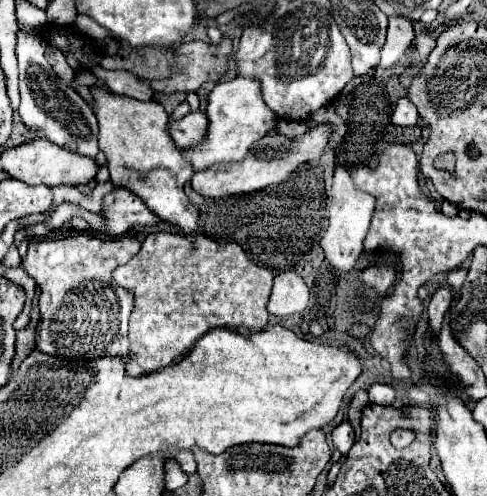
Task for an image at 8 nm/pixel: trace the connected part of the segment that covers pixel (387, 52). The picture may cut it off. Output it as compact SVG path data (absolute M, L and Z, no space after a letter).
M389 17L389 29L387 29L387 41L381 49L381 61L379 67L389 69L397 61L401 61L407 51L411 49L415 39L413 23L405 17Z

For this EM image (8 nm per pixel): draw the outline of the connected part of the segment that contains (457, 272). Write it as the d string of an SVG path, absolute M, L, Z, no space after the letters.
M459 267L459 269L453 269L453 271L447 275L447 283L453 287L453 291L455 291L455 293L459 293L459 291L461 291L461 287L463 287L465 277L467 277L467 269Z

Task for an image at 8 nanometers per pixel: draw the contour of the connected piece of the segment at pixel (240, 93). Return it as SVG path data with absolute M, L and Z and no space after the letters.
M233 77L233 81L217 83L207 101L209 103L205 113L209 119L209 127L203 141L189 149L181 149L185 161L193 165L193 171L203 171L219 163L241 163L247 157L251 145L267 135L267 131L273 131L277 127L277 117L263 103L261 89L253 79Z

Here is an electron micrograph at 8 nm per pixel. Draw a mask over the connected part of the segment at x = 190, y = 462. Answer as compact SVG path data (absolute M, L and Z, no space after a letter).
M185 449L185 451L177 451L177 453L173 451L173 453L171 453L171 459L177 459L187 475L193 475L193 473L197 471L197 463L195 463L193 453L191 453L189 449Z

